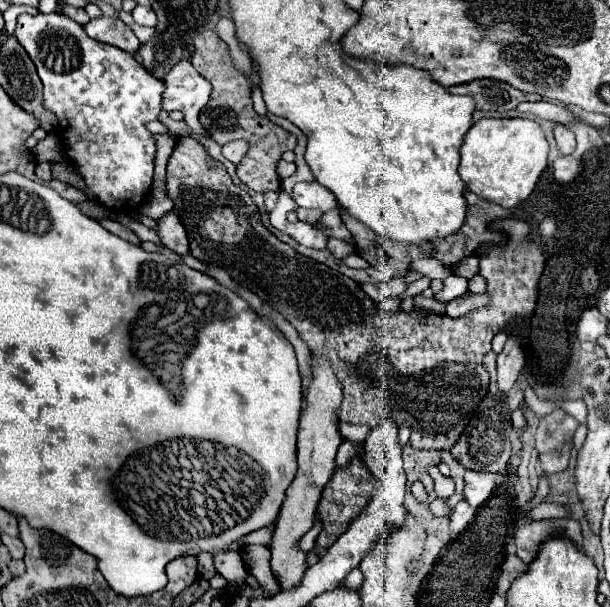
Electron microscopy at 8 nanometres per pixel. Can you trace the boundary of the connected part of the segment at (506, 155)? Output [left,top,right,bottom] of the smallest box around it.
[458,118,548,208]

